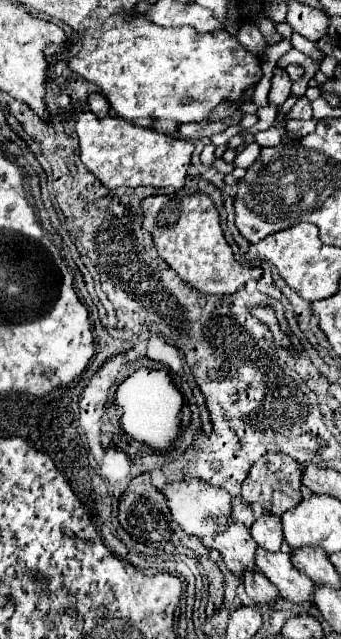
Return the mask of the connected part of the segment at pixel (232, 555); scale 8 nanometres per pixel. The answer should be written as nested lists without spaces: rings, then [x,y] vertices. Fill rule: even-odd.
[[[230,523],[230,527],[224,533],[218,533],[212,539],[210,547],[220,551],[220,555],[226,561],[226,567],[236,577],[242,577],[246,571],[258,573],[258,567],[254,563],[258,545],[254,543],[250,531],[242,523]]]

